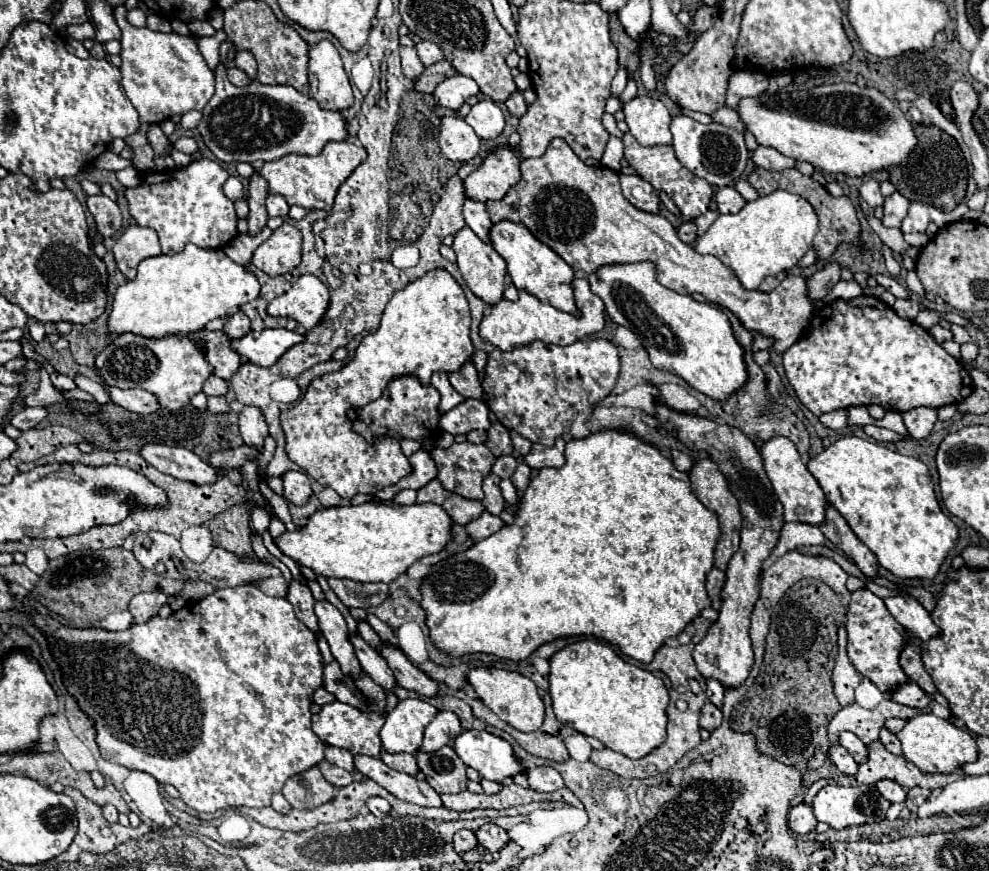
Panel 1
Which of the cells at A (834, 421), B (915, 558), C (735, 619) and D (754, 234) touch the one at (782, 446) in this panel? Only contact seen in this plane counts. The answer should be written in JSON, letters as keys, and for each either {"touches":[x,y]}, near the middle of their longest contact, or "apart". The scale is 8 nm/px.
{"A":"apart","B":{"touches":[816,481]},"C":{"touches":[771,484]},"D":"apart"}

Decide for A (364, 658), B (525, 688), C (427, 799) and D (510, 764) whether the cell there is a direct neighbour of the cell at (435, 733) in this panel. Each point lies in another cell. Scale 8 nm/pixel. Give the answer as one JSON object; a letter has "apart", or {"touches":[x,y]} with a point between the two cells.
{"A":"apart","B":"apart","C":"apart","D":{"touches":[456,736]}}

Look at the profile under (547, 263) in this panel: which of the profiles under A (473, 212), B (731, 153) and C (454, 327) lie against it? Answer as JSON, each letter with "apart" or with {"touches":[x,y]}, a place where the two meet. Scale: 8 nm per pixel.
{"A":{"touches":[489,231]},"B":"apart","C":"apart"}

